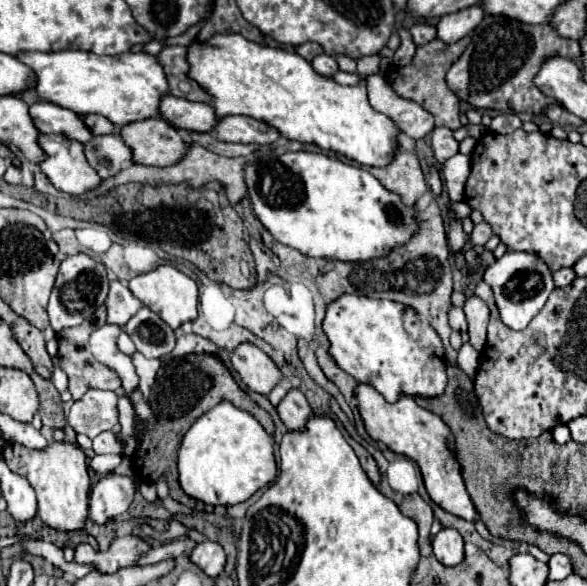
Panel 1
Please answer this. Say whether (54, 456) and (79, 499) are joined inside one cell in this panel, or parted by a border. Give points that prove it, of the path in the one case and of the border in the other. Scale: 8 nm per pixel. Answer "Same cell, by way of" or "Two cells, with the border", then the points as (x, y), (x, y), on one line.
Same cell, by way of (80, 489)

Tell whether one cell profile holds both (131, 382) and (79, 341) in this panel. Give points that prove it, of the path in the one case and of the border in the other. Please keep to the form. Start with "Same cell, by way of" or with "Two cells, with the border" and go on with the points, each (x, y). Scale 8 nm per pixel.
Two cells, with the border (107, 323), (101, 326), (101, 328), (97, 328), (90, 335), (91, 354), (101, 364), (116, 372), (116, 375), (119, 375), (122, 388)

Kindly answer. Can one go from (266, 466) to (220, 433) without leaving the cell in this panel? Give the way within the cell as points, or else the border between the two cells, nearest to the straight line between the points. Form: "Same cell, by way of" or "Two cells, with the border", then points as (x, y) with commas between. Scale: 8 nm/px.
Same cell, by way of (235, 461)

